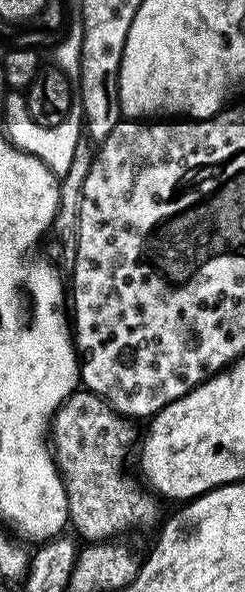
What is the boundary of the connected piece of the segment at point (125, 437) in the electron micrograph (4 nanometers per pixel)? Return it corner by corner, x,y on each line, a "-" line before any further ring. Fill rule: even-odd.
84,388
74,390
53,415
51,449
67,492
69,521
72,529
77,529
85,537
86,543
116,539
117,530
125,530
128,526
156,527
162,517
161,510
157,507
158,499
148,489
142,488
136,477
129,478
125,471
125,461
132,450
134,453
139,442
139,430
137,434
133,426
136,426
134,419
109,409
109,403
105,399

